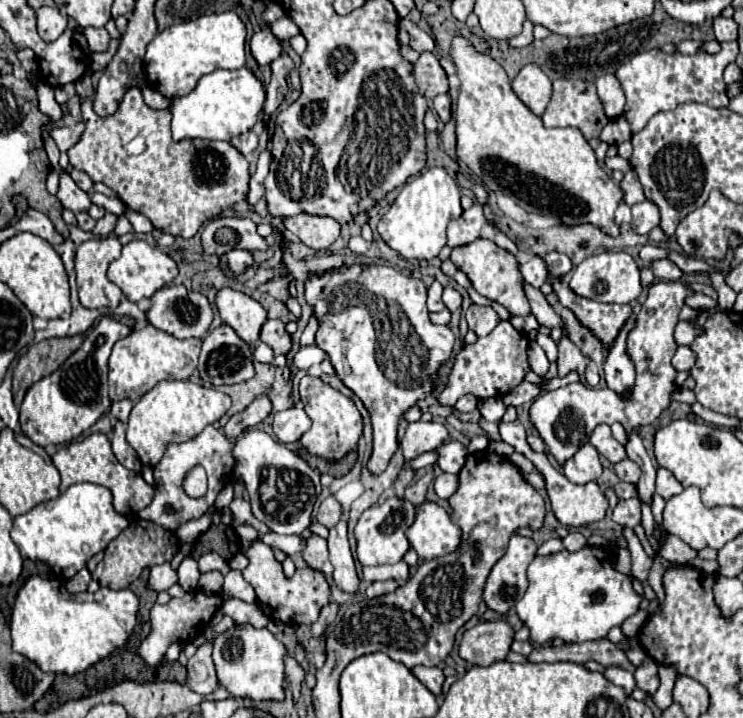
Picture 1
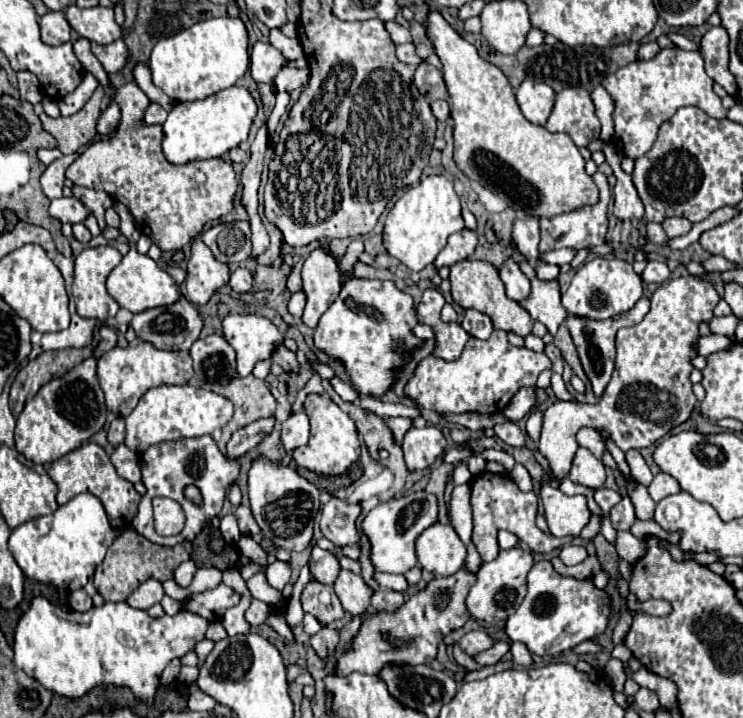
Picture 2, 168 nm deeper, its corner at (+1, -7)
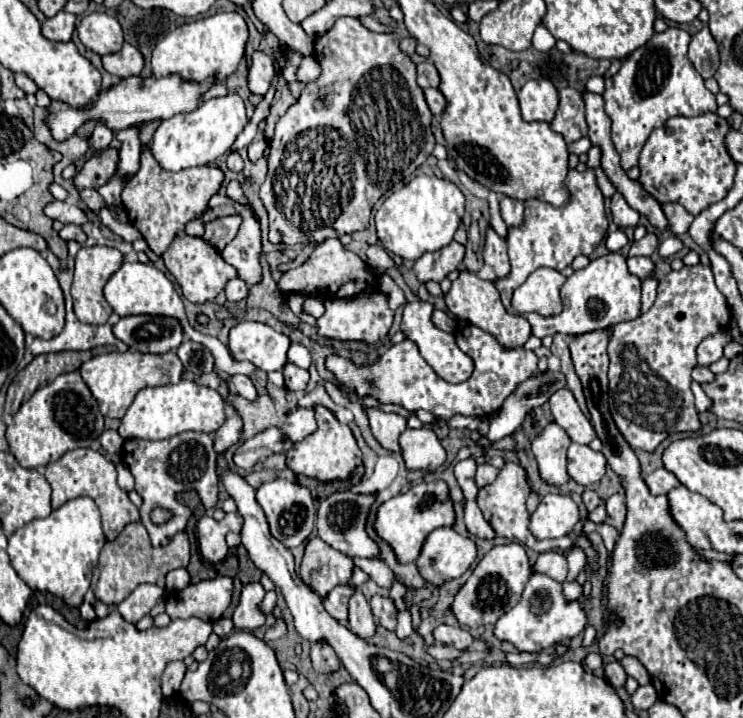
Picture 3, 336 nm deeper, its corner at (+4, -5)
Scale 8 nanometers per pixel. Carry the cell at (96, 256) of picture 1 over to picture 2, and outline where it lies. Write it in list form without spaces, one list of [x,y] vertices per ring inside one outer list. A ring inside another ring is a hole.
[[[97,246],[97,248],[87,248],[75,258],[75,282],[73,282],[73,296],[75,296],[75,306],[77,314],[83,318],[93,318],[105,322],[107,318],[113,318],[119,310],[119,304],[107,294],[105,290],[105,280],[111,274],[111,270],[121,262],[119,250],[113,246]]]

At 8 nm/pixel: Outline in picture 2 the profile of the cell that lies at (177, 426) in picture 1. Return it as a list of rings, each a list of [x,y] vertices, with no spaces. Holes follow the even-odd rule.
[[[189,384],[183,386],[159,386],[151,388],[143,394],[137,408],[125,418],[127,438],[125,446],[133,452],[145,452],[149,446],[179,440],[179,438],[195,438],[211,434],[215,428],[223,428],[233,418],[233,404],[211,390],[195,388]]]

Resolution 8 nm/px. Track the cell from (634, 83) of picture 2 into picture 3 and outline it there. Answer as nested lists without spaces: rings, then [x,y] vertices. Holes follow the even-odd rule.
[[[668,28],[662,34],[654,34],[650,42],[636,48],[622,64],[616,76],[606,78],[606,114],[612,120],[612,142],[620,154],[622,168],[638,166],[642,146],[650,132],[660,128],[670,116],[696,116],[716,112],[716,96],[706,90],[704,78],[696,72],[688,60],[690,34],[680,28]]]

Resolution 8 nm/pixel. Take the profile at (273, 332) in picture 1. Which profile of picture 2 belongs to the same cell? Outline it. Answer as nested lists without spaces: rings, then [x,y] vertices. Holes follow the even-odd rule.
[[[285,346],[277,348],[277,352],[273,354],[273,362],[277,362],[283,368],[283,372],[295,372],[295,374],[299,372],[297,356],[291,350],[287,350]]]

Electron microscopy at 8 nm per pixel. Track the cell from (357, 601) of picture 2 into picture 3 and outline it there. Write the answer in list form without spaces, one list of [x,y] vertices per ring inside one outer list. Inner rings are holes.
[[[360,588],[354,590],[354,594],[350,596],[350,630],[360,636],[360,638],[370,638],[374,636],[376,630],[376,620],[372,616],[370,604],[366,600],[366,596],[362,594]]]

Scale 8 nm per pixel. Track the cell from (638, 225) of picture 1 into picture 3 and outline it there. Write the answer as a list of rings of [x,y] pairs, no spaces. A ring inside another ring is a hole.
[[[668,236],[668,238],[666,238],[662,244],[660,244],[658,252],[660,252],[660,256],[668,258],[668,256],[676,254],[676,252],[678,252],[682,246],[684,246],[684,244],[680,242],[680,238],[678,238],[678,236]]]

